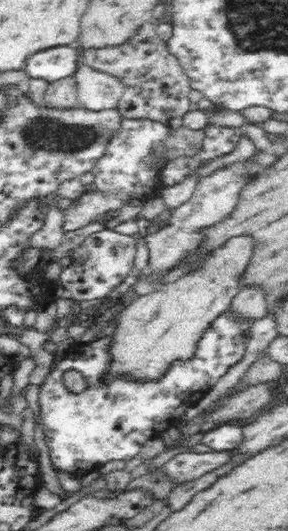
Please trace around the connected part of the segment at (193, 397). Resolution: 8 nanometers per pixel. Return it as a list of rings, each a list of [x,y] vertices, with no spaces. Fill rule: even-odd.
[[[228,308],[217,315],[208,327],[205,327],[200,339],[197,339],[193,345],[191,358],[173,359],[165,371],[155,378],[136,378],[136,374],[132,372],[112,374],[114,335],[82,344],[75,342],[65,351],[62,360],[56,361],[54,368],[45,375],[39,393],[45,441],[50,448],[50,461],[54,471],[62,475],[75,475],[81,479],[108,461],[123,459],[128,462],[146,441],[160,436],[161,433],[179,423],[184,408],[200,401],[215,385],[218,385],[218,381],[224,375],[228,375],[232,367],[236,367],[244,359],[248,333],[252,331],[252,327],[254,327],[254,318],[240,314],[236,308]],[[69,369],[82,373],[88,383],[86,391],[80,394],[72,393],[64,384],[62,377]]]

